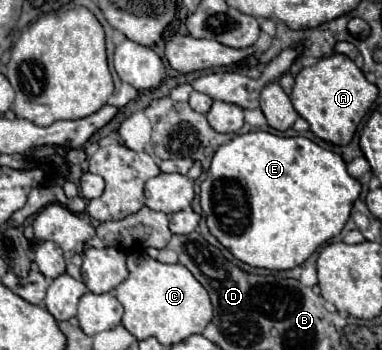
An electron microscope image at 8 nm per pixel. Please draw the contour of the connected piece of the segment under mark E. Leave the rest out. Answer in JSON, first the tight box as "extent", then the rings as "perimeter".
{"extent":[199,131,361,271],"perimeter":[[[251,131],[233,137],[215,151],[199,195],[209,233],[223,247],[251,267],[283,271],[301,265],[323,243],[341,233],[359,193],[361,183],[347,173],[345,161],[337,153],[319,147],[307,137],[281,137],[267,131]]]}

